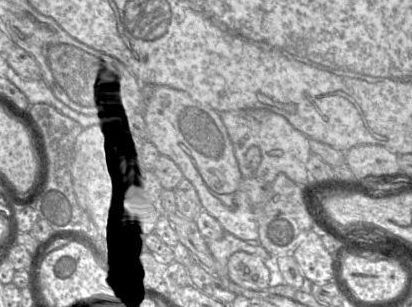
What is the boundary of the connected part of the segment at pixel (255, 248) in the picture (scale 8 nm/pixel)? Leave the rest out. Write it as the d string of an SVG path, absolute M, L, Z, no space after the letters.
M226 233L222 239L207 241L207 243L211 254L223 269L226 268L229 258L234 253L246 252L264 260L271 274L269 286L285 284L277 265L277 257L271 256L258 242L246 242Z

